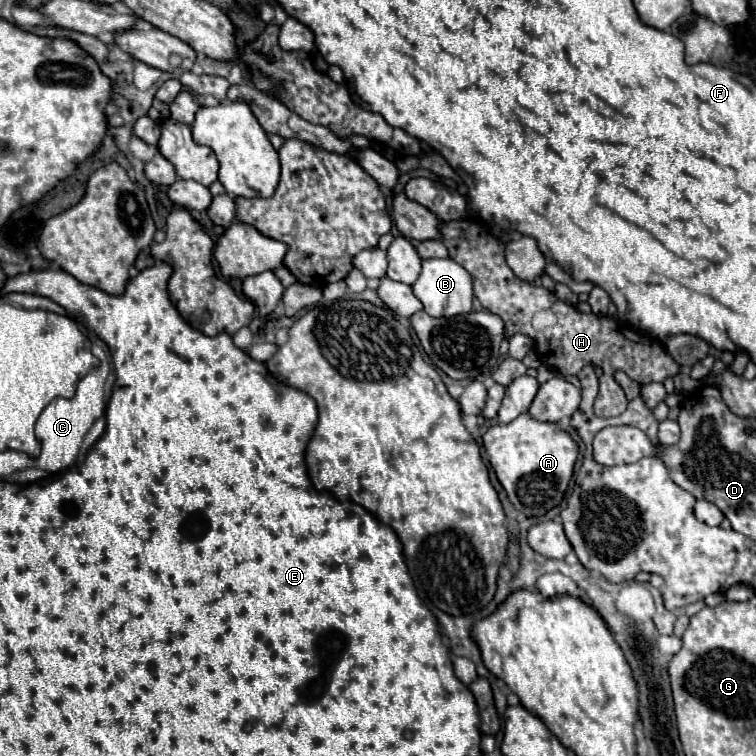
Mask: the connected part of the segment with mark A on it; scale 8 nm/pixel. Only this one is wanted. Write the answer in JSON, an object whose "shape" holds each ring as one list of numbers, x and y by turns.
{"shape":[[523,413,507,425,499,423,489,427,483,435,483,445,499,483,517,511,527,517,541,517,561,505,573,477,579,447,557,423,537,421,529,413]]}

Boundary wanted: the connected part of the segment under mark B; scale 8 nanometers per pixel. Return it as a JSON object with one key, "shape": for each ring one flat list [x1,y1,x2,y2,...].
{"shape":[[425,259,419,279,413,283,415,297,423,303,425,313,431,317,455,317,473,311,473,279,467,269,453,259]]}

